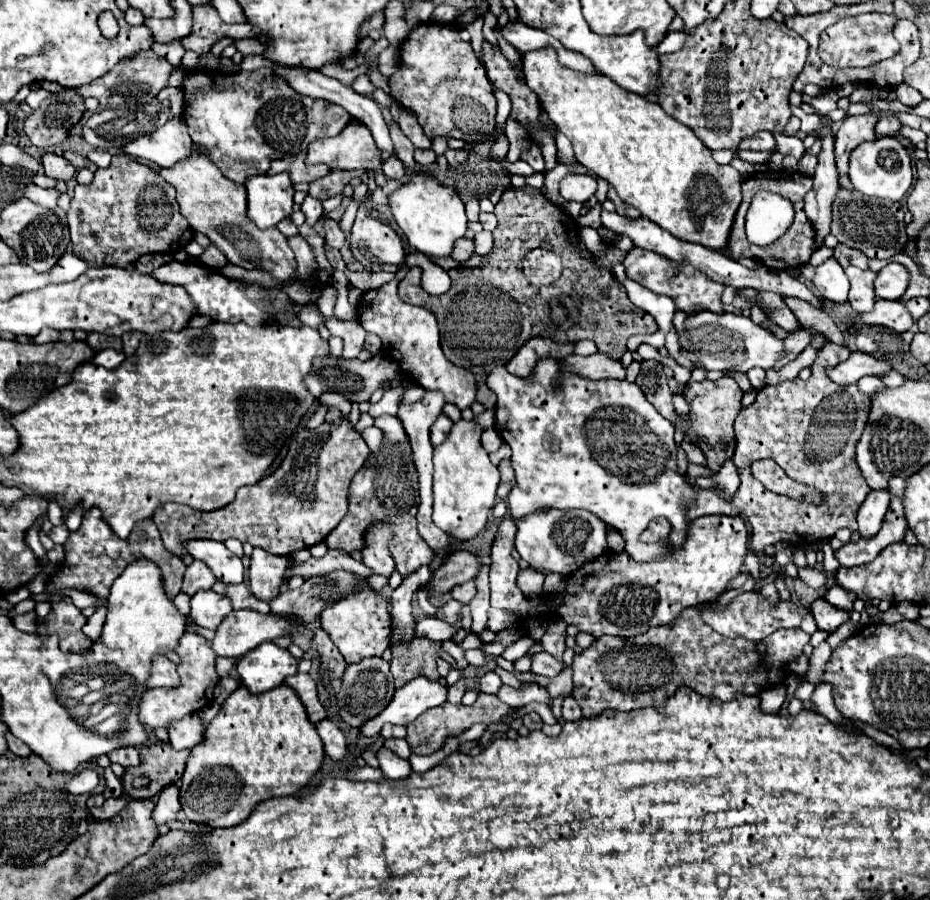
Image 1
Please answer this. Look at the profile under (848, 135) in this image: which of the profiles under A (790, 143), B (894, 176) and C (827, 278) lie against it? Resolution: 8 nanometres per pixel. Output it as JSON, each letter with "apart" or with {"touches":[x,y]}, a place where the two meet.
{"A":"apart","B":{"touches":[854,149]},"C":"apart"}

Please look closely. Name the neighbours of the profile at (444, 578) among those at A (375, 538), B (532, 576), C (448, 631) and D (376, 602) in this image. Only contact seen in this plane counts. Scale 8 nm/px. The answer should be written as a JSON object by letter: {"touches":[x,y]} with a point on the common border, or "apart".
{"A":"apart","B":"apart","C":"apart","D":"apart"}

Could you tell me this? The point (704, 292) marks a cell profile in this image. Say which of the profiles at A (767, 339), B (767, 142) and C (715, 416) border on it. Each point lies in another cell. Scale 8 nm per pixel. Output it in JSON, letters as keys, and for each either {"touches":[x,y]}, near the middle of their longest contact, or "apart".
{"A":{"touches":[712,311]},"B":"apart","C":"apart"}

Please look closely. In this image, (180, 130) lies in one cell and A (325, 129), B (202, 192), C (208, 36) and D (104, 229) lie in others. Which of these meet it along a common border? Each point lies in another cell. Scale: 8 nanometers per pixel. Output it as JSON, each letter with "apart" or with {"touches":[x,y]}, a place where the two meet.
{"A":{"touches":[188,129]},"B":{"touches":[177,162]},"C":"apart","D":{"touches":[131,156]}}

